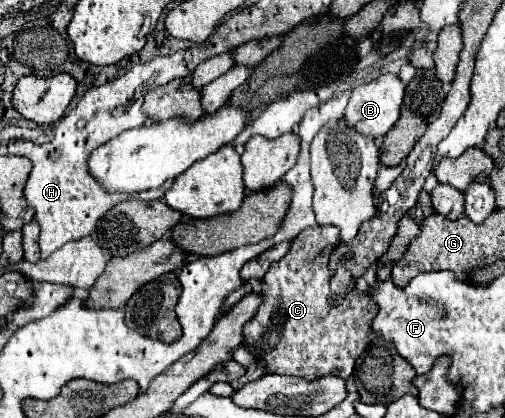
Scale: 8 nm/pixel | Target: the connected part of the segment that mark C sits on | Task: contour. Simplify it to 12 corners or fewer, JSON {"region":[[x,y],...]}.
{"region":[[339,228],[303,230],[263,278],[245,346],[269,372],[349,378],[375,302],[329,300]]}

